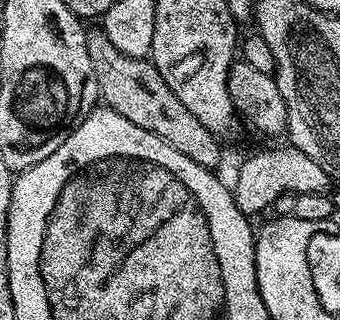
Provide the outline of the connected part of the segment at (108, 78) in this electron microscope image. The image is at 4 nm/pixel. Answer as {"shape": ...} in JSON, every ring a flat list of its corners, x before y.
{"shape":[[100,29,87,34,86,44,88,57,92,57,92,69,96,73,98,94,105,106,120,113,120,117,125,117,127,121,132,121,132,125,140,125,140,129,160,137,160,141,172,145,176,153,184,153,184,157,196,161,196,165,217,168,217,163,222,159,222,147,218,144,221,142,212,132,204,129,204,125,200,125,200,121,196,121,184,105,180,105,180,97,168,89,168,81,160,77,149,58,134,60,120,53,120,49,116,49,116,45,112,45]]}

